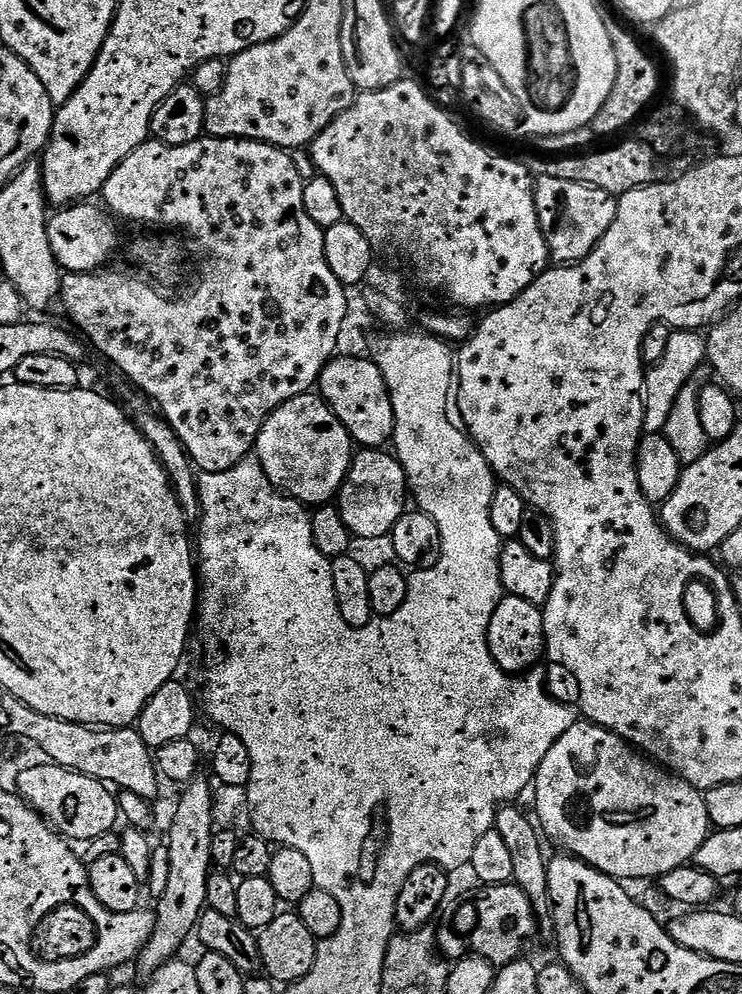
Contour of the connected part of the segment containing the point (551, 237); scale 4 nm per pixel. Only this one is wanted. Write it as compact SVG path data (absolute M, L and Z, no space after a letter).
M540 176L535 181L538 222L548 239L548 255L557 265L567 266L586 258L610 230L616 217L617 197L582 182Z

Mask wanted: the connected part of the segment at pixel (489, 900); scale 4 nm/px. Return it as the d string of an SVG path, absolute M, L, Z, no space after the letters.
M515 882L506 884L484 886L479 889L481 892L473 898L469 904L464 904L460 912L452 916L452 920L445 922L436 932L437 949L449 961L455 962L466 955L481 956L486 958L492 967L499 970L505 968L510 962L521 959L528 948L528 939L536 932L536 912L532 909L534 904L533 897L527 896L526 893Z

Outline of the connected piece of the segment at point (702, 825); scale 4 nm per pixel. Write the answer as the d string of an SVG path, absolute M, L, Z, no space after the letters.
M578 722L574 726L570 726L570 730L566 730L566 734L562 734L562 738L558 738L558 742L554 742L554 746L550 746L550 754L546 754L546 758L542 758L542 766L538 766L536 771L535 792L536 812L534 811L534 816L538 821L541 833L549 841L552 839L560 847L557 849L563 850L567 855L576 856L579 860L586 861L590 867L597 868L602 874L612 876L621 882L652 879L652 881L655 881L661 876L670 874L670 870L680 868L695 857L698 846L702 846L702 842L708 837L710 831L704 798L697 789L690 787L680 777L673 776L671 772L665 770L661 765L641 754L631 744L627 744L618 734L614 734L597 724Z

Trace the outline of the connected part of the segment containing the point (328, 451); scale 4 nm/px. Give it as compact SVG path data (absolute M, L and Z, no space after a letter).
M305 394L279 404L268 415L256 439L254 454L275 488L305 506L321 506L337 499L352 465L354 441L322 397Z

